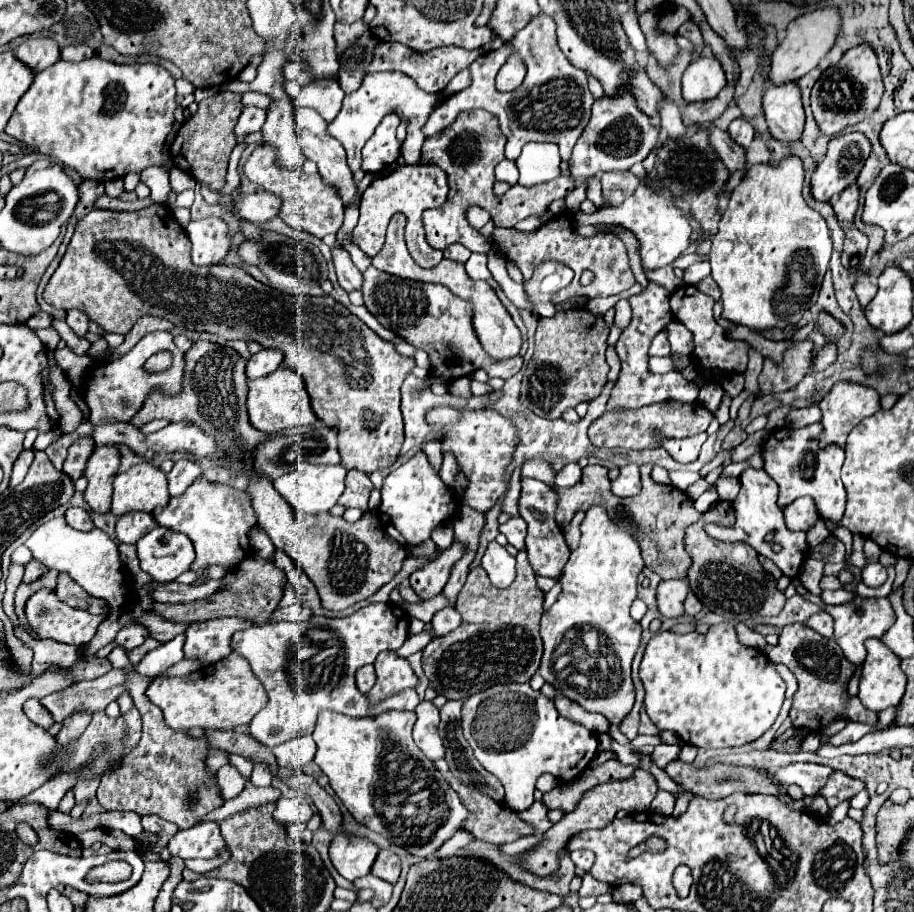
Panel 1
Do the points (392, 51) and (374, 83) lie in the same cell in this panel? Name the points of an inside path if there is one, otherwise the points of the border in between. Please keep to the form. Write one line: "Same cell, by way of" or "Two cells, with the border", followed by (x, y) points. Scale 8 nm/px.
Two cells, with the border (367, 73), (374, 73), (379, 71), (403, 72), (404, 74), (411, 76), (416, 81), (416, 84), (418, 84), (418, 86), (424, 92), (440, 94)

